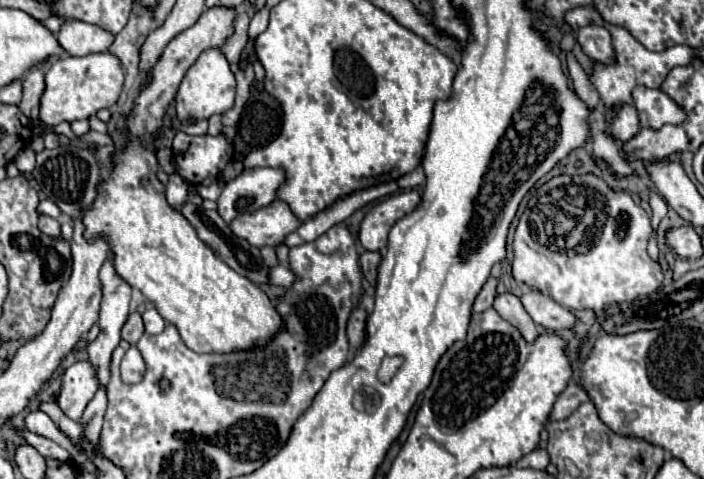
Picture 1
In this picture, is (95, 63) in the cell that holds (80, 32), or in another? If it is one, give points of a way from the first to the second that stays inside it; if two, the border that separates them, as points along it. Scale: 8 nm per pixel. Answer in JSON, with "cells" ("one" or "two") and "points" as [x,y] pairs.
{"cells":"two","points":[[64,51],[66,51],[68,55],[78,57],[87,56],[87,54],[109,51]]}

